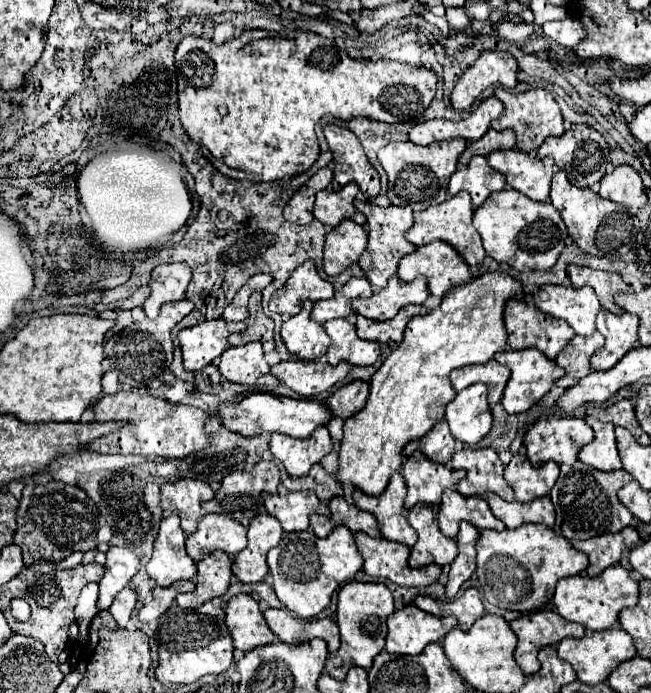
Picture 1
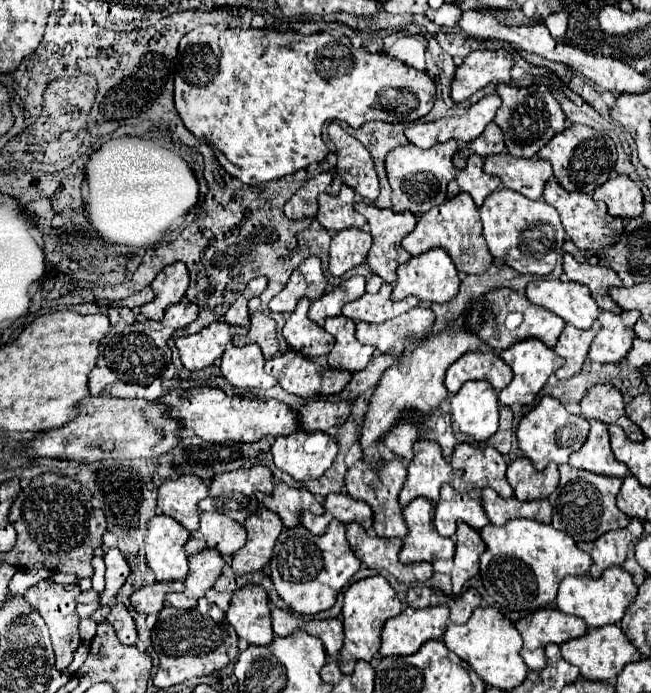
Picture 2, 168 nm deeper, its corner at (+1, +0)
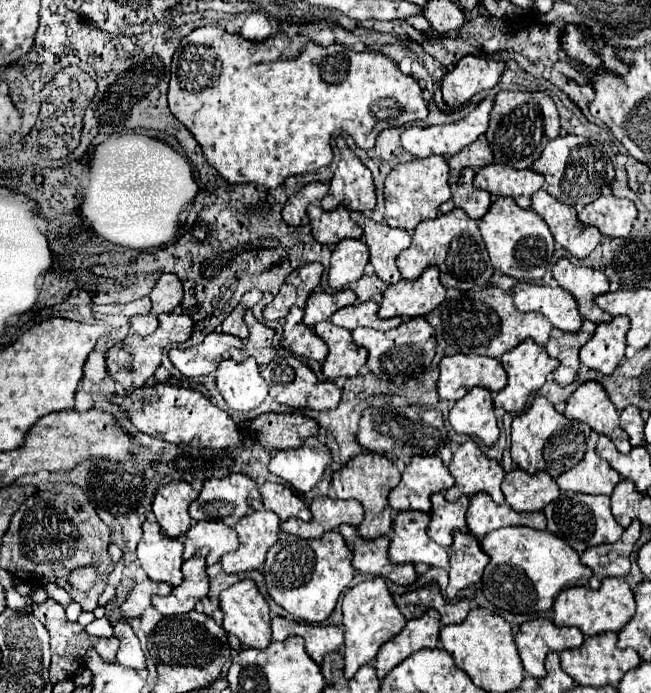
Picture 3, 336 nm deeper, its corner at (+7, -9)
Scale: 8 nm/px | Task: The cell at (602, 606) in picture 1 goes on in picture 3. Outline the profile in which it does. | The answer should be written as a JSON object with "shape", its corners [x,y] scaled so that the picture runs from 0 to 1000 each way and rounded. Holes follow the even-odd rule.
{"shape":[[[932,833],[932,835],[926,835],[926,841],[917,853],[911,853],[902,844],[877,847],[877,850],[862,853],[859,861],[853,864],[849,885],[853,885],[849,896],[853,896],[856,905],[886,905],[886,908],[896,911],[899,919],[911,919],[911,916],[932,913],[932,911],[951,913],[969,896],[969,890],[975,887],[972,853],[957,835]]]}

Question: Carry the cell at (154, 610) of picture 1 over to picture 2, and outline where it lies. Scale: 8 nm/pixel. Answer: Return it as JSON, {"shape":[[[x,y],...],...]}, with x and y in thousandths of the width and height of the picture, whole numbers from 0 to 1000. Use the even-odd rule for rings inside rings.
{"shape":[[[238,840],[235,846],[223,846],[201,860],[201,872],[217,886],[244,886],[253,874],[253,860],[263,854],[260,840]]]}

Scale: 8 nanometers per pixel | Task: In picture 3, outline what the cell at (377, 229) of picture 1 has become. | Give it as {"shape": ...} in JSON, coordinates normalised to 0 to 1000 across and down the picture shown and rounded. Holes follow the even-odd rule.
{"shape":[[[539,307],[539,316],[558,330],[561,351],[570,362],[570,382],[591,408],[610,408],[616,394],[607,382],[610,368],[631,354],[631,339],[619,330],[601,330],[591,322],[576,322],[555,307]]]}

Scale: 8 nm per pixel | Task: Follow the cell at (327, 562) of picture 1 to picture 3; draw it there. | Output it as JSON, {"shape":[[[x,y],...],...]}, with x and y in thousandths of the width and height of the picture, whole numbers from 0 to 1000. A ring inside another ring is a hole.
{"shape":[[[502,766],[484,778],[462,778],[450,772],[432,775],[410,795],[404,830],[410,853],[425,873],[469,899],[493,899],[512,885],[521,859],[542,838],[545,821],[539,815],[539,792],[530,778],[518,766]]]}

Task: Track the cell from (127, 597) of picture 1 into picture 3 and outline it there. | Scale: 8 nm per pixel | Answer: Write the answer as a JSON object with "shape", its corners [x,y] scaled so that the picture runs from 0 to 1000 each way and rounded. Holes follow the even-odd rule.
{"shape":[[[183,896],[183,899],[177,899],[174,911],[177,911],[177,919],[186,925],[186,934],[183,934],[183,942],[180,942],[180,957],[189,960],[189,962],[201,962],[201,965],[223,965],[226,962],[223,945],[217,939],[214,922],[204,913],[201,902]]]}

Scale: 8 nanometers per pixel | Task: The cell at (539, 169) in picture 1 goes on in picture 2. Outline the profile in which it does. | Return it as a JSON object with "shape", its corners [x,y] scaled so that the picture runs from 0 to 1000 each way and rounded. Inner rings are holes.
{"shape":[[[754,222],[745,228],[742,245],[754,254],[767,254],[773,268],[816,289],[828,289],[834,283],[837,263],[849,254],[843,234],[828,228],[791,228],[785,222]]]}

